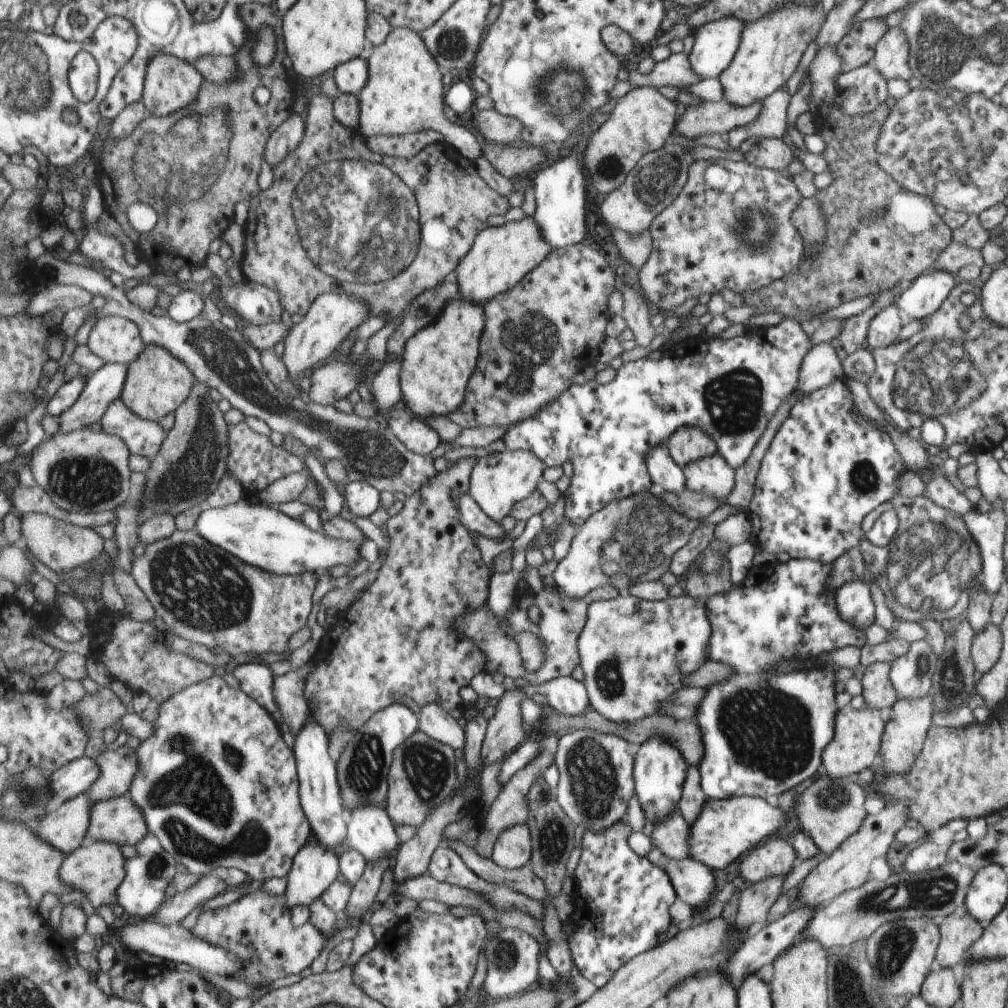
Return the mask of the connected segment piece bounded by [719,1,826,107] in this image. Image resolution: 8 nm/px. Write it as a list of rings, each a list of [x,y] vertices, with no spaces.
[[[790,1],[746,24],[732,62],[719,76],[724,89],[723,100],[741,107],[748,106],[754,101],[763,101],[782,88],[825,22],[824,13],[816,5]]]

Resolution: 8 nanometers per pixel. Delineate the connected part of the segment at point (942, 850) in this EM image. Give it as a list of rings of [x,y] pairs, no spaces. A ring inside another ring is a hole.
[[[922,842],[912,849],[901,869],[911,872],[929,871],[942,866],[947,861],[947,852],[952,844]]]

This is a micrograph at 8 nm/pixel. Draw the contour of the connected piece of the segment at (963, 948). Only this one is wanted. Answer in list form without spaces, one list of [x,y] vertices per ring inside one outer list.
[[[967,911],[952,913],[944,918],[941,926],[941,944],[937,952],[940,968],[959,969],[967,950],[980,938],[983,923]]]

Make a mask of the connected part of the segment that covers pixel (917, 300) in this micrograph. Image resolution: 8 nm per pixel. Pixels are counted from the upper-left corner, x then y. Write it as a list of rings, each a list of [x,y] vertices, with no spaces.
[[[930,269],[905,285],[895,303],[911,319],[922,321],[940,308],[958,281],[958,277],[948,271]]]

